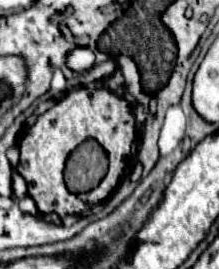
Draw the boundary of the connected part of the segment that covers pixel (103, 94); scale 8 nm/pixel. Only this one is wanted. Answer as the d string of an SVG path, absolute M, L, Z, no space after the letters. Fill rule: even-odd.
M103 87L73 89L63 99L59 99L49 111L39 115L35 125L21 141L21 161L17 167L19 175L27 181L27 193L37 203L39 215L57 213L63 219L65 215L81 215L91 205L101 203L119 185L136 137L136 117L129 113L129 103ZM87 139L95 139L105 149L109 157L109 171L97 189L73 195L65 187L63 169L69 153Z

